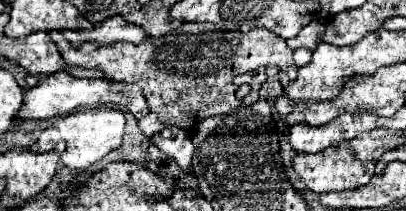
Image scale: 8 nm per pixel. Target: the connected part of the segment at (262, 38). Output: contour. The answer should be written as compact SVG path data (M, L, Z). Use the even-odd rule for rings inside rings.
M181 24L163 38L145 38L141 44L117 42L107 46L107 52L95 50L99 44L83 42L79 48L71 46L61 32L51 32L59 54L69 66L97 68L107 74L107 80L137 82L161 124L177 124L185 130L195 128L203 118L213 114L227 114L241 102L235 98L233 78L261 66L277 66L287 72L291 80L297 78L293 50L287 42L263 28L253 28L247 34L229 32L215 24ZM93 46L93 48L89 48Z

